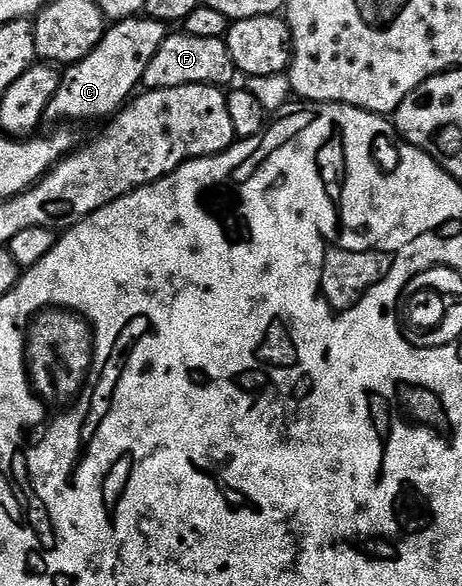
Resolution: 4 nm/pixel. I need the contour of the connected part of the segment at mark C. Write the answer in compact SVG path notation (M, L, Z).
M136 17L112 22L106 33L101 37L97 49L93 49L93 53L89 53L89 57L70 64L62 72L57 93L53 93L53 97L47 106L46 118L48 120L103 118L103 120L106 120L122 111L125 104L136 94L137 88L142 84L145 69L149 69L149 61L153 61L153 53L157 53L157 49L161 49L161 45L167 40L168 34L168 24L159 23L156 19Z

